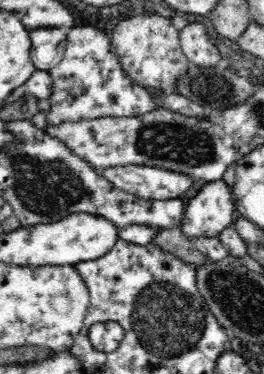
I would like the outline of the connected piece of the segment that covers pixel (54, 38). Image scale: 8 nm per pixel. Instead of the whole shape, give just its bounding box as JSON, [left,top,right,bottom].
[30,28,67,72]

